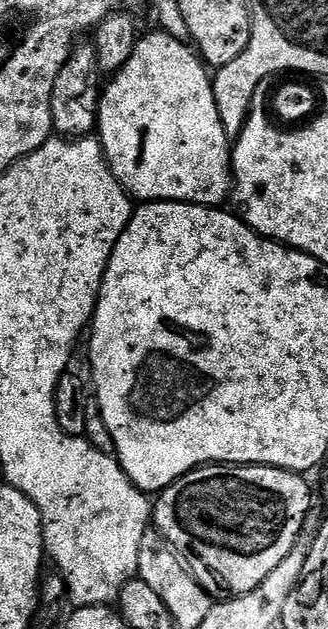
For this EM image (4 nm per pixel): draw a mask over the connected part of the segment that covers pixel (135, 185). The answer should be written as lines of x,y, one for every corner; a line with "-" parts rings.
156,32
138,37
133,55
116,74
108,79
101,95
101,107
97,113
96,133
99,135
101,149
105,152
111,172
121,181
121,186
134,199
147,202
190,202
196,206
220,207
221,202
230,197
233,189
233,167
231,165
231,140
225,135
223,124
219,120
219,108
215,104
211,74
203,65
202,59
186,43
175,40
164,32

